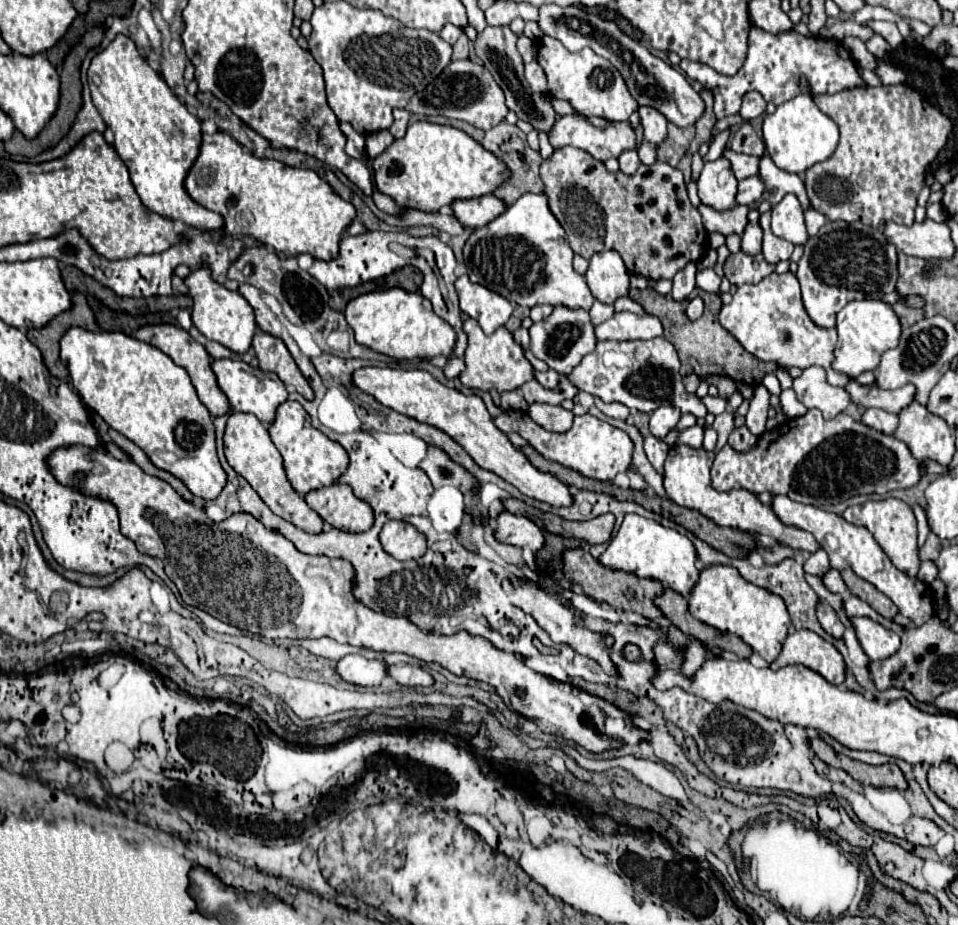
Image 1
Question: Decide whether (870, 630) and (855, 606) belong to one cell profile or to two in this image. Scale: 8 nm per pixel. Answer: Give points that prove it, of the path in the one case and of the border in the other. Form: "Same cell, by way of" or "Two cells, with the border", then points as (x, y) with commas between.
Two cells, with the border (848, 618), (856, 616), (870, 617), (871, 619), (878, 621), (880, 624), (883, 624), (887, 629), (896, 631), (899, 635)

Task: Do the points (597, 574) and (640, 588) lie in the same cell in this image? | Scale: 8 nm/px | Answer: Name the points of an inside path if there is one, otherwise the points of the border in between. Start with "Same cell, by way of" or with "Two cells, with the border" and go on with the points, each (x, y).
Same cell, by way of (638, 587)

